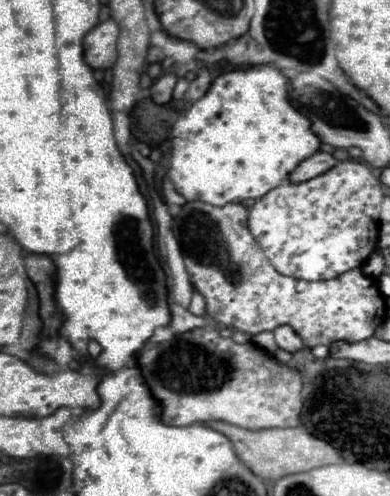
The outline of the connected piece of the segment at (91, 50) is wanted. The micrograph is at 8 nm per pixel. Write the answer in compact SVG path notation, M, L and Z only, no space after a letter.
M111 18L97 24L83 40L85 62L95 70L111 68L117 60L117 38L119 26Z

